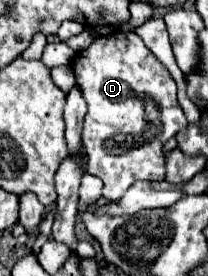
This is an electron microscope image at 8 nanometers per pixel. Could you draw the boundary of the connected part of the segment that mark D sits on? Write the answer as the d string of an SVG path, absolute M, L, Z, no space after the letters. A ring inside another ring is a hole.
M114 31L106 37L98 37L88 49L80 51L74 59L76 83L84 93L88 103L88 113L84 117L82 143L88 153L86 171L98 175L104 181L102 195L110 201L118 201L132 183L136 181L162 181L164 179L164 143L188 125L178 101L176 83L168 69L156 59L156 55L144 45L144 41L134 31Z

